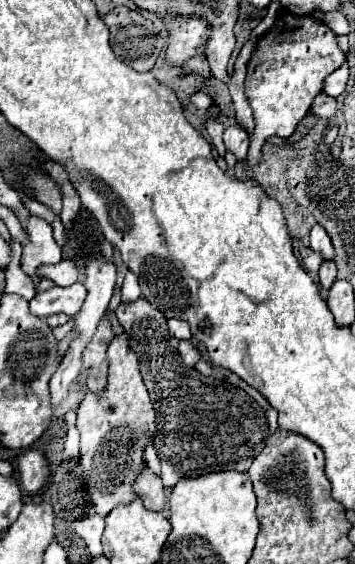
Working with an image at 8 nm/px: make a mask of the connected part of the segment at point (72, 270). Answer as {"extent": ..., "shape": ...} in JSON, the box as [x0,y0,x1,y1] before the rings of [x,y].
{"extent":[38,260,80,286],"shape":[[[62,260],[58,264],[46,264],[46,266],[40,266],[38,270],[42,270],[42,274],[46,274],[46,278],[56,282],[58,286],[70,286],[80,280],[80,270],[72,260]]]}

